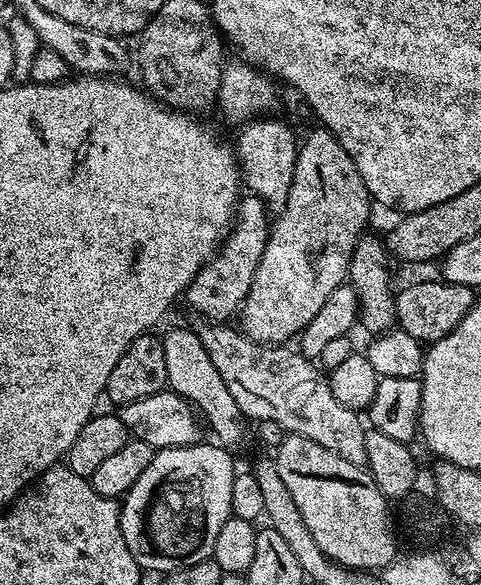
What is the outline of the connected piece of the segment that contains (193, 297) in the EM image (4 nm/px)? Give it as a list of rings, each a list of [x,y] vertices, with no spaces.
[[[254,194],[246,195],[242,195],[237,201],[235,219],[225,233],[219,250],[201,267],[199,274],[195,274],[183,293],[183,300],[198,312],[198,317],[206,321],[225,322],[229,320],[228,316],[238,315],[242,302],[251,290],[259,258],[263,258],[263,250],[269,241],[271,220],[270,217],[265,217],[267,204]]]

